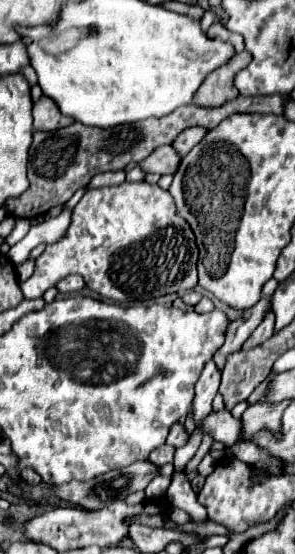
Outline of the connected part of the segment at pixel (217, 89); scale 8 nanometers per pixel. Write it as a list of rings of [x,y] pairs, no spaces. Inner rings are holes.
[[[247,50],[239,52],[229,64],[213,70],[205,82],[201,84],[201,88],[197,90],[195,98],[193,98],[193,104],[195,106],[221,106],[229,100],[235,100],[239,96],[233,80],[235,80],[235,74],[249,66],[251,62],[251,54]]]

